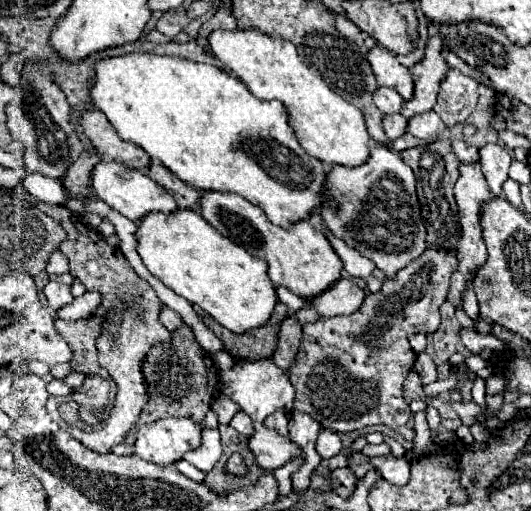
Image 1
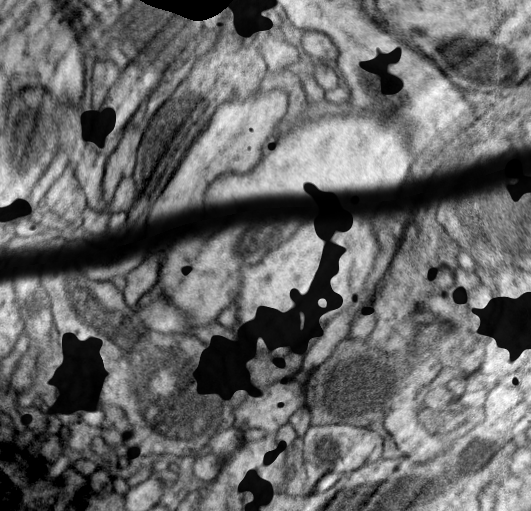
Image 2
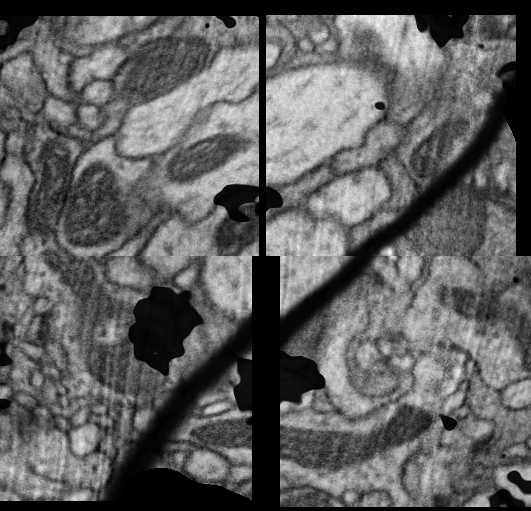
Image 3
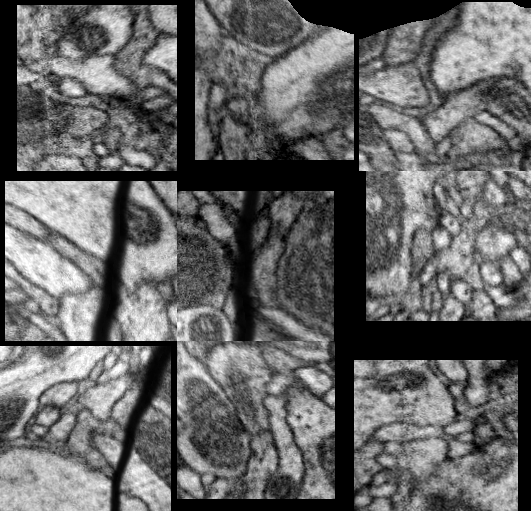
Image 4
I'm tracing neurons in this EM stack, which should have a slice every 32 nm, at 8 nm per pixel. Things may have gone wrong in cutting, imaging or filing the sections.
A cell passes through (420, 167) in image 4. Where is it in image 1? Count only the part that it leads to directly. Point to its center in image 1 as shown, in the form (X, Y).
(394, 125)

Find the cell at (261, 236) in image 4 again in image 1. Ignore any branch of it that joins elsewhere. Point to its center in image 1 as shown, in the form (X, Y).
(259, 342)

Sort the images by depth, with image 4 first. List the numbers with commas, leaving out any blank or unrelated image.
4, 2, 3, 1

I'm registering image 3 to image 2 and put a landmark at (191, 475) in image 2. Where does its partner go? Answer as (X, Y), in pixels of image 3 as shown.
(128, 426)

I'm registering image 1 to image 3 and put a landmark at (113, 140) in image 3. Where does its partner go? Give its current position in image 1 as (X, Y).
(375, 149)

